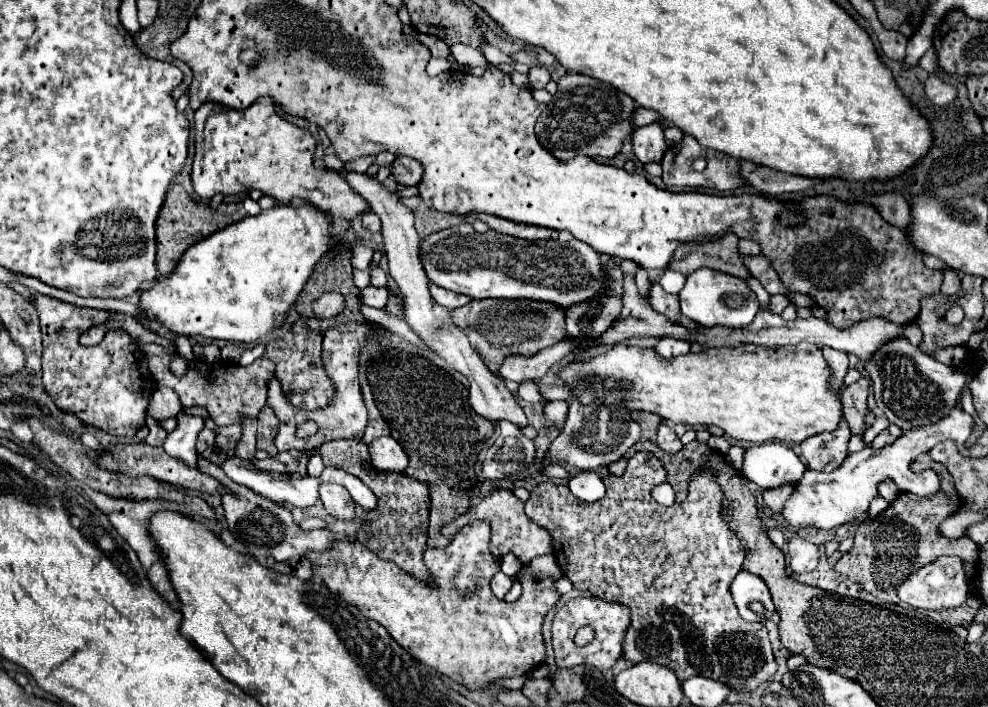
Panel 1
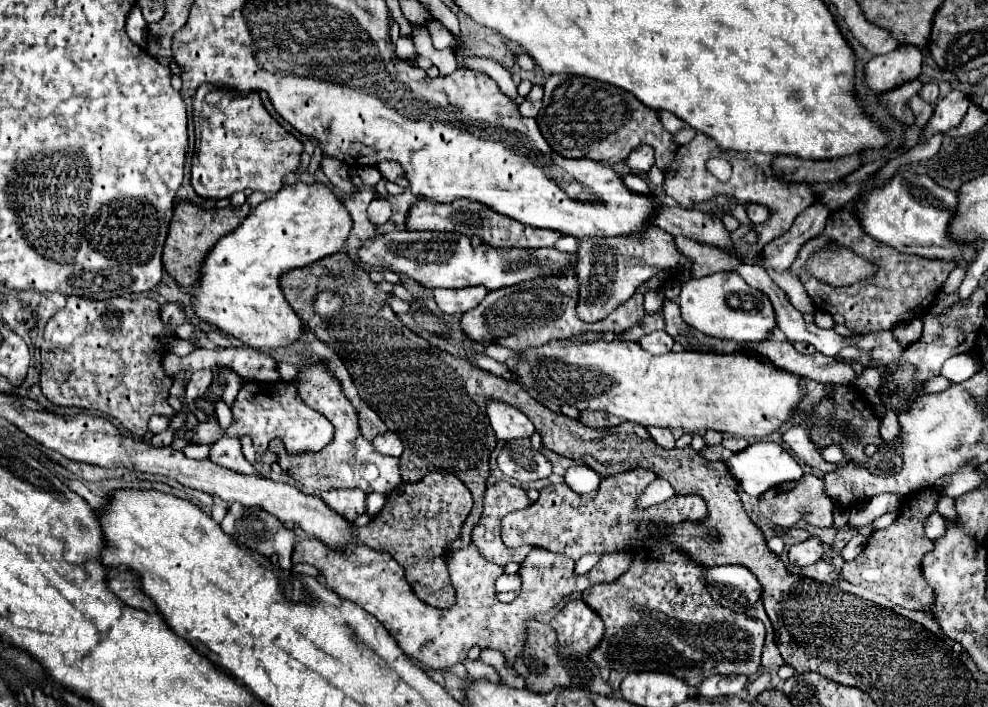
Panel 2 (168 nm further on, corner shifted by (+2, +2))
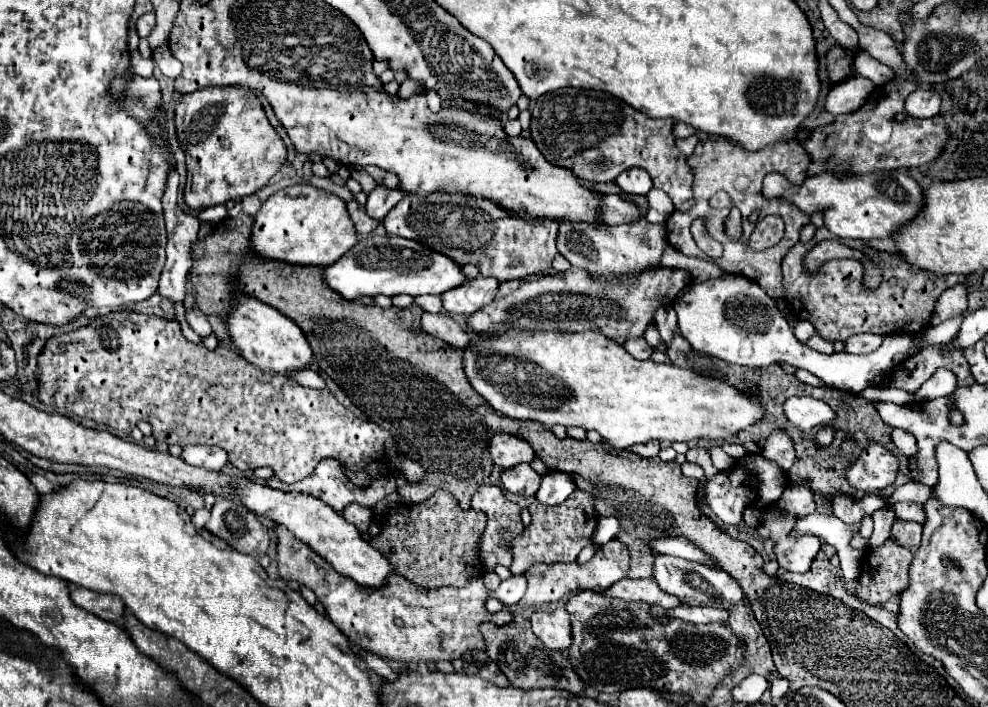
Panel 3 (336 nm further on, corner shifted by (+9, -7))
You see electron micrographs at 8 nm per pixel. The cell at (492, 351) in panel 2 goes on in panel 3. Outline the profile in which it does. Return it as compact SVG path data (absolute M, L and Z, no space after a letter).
M422 313L420 319L420 327L430 333L432 337L438 337L454 347L466 349L468 345L474 342L474 337L470 333L466 333L452 317L448 317L446 313Z

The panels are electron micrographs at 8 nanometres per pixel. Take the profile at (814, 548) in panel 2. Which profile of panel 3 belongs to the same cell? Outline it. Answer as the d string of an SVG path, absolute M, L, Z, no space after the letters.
M784 535L780 541L776 541L776 561L780 569L794 571L794 573L806 573L820 549L820 539L816 535L800 535L793 537Z

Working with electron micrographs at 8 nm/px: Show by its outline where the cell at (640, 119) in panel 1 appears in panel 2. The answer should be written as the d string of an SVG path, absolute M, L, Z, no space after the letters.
M659 112L659 118L661 118L663 126L665 126L671 134L677 134L679 130L683 130L683 128L687 126L681 118L677 118L677 116L671 114L671 112Z

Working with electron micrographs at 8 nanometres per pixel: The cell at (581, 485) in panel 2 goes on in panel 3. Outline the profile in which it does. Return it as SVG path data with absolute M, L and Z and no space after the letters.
M552 471L550 475L546 475L542 479L542 485L540 485L536 497L544 505L560 505L574 491L576 491L576 483L574 483L574 479L570 475L560 473L560 471Z

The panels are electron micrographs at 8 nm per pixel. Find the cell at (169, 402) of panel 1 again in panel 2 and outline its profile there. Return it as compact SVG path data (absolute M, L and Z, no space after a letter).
M151 416L151 420L149 420L149 430L151 430L153 434L165 432L167 428L169 428L169 418L165 418L165 416Z

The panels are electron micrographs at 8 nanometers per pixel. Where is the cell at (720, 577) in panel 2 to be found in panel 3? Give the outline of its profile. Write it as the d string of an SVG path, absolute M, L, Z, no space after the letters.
M656 555L654 565L656 565L654 567L656 583L662 587L662 591L676 595L684 605L700 605L700 607L714 607L714 609L730 611L744 597L742 587L736 583L736 579L722 569L714 569L714 567L686 561L672 555Z

